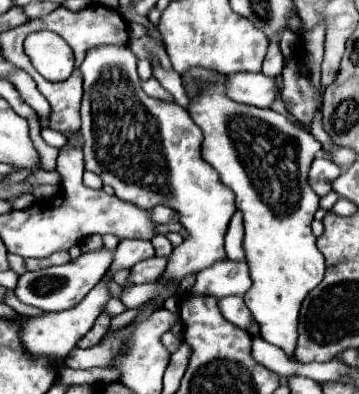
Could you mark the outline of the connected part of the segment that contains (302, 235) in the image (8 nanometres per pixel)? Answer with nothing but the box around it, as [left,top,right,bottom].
[182,67,324,359]

